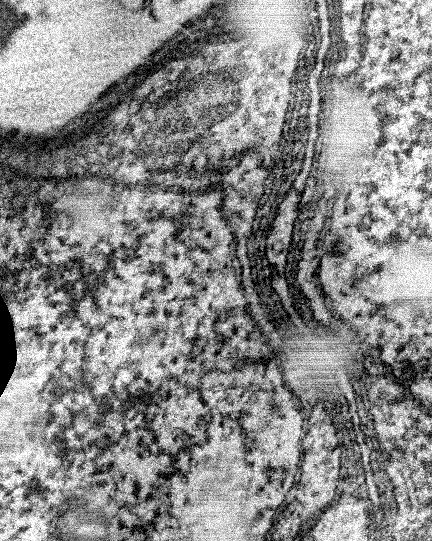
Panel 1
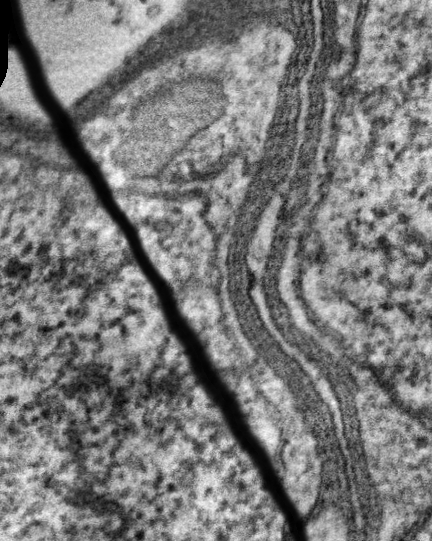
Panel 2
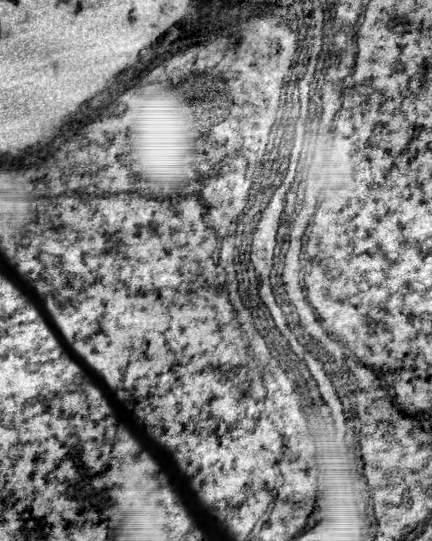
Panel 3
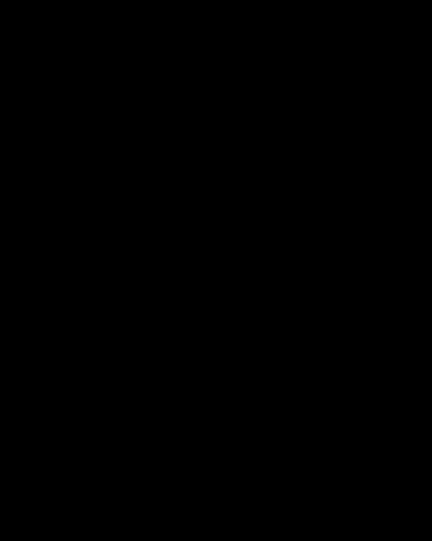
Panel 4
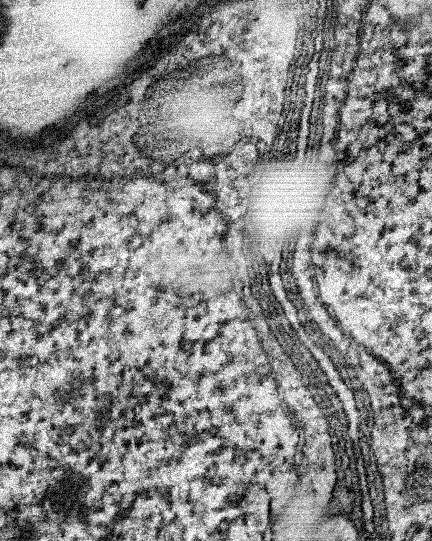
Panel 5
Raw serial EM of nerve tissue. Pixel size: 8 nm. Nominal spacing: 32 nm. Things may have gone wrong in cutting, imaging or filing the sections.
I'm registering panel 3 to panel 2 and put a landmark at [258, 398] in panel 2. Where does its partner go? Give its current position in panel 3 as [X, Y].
[268, 399]

